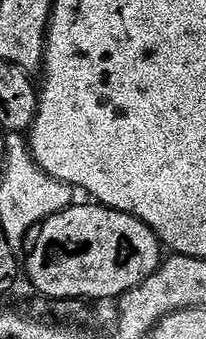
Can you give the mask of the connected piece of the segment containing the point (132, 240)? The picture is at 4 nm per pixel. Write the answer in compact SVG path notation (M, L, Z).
M84 201L79 205L73 205L59 211L57 215L51 215L48 220L40 224L38 230L35 232L34 238L31 240L30 248L32 252L28 255L28 279L32 282L32 287L40 295L45 295L48 299L93 299L99 301L101 299L119 299L122 293L126 293L130 289L134 289L138 285L142 285L142 281L146 281L146 277L150 277L160 268L162 262L162 244L159 237L149 229L145 223L138 221L133 215L127 215L121 211L115 211L109 207L102 207L95 201Z

